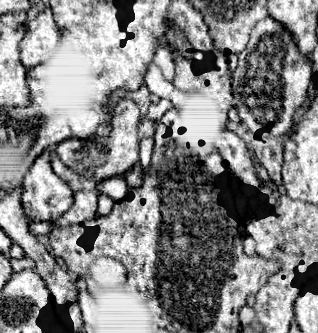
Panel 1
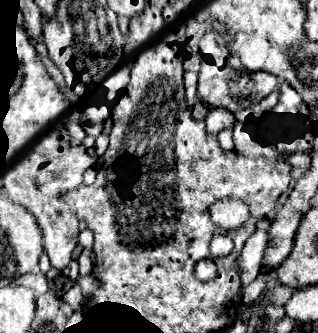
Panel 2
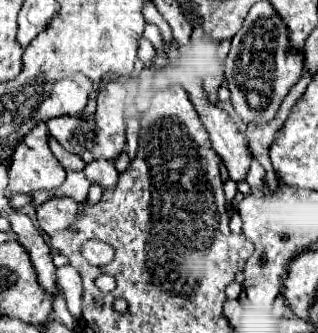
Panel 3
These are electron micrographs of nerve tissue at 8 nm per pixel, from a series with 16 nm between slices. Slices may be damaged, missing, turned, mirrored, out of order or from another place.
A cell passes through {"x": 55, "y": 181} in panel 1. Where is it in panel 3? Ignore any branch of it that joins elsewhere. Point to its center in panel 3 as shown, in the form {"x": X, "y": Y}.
{"x": 33, "y": 167}

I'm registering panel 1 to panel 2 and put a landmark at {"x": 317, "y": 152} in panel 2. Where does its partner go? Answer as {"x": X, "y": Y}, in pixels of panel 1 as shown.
{"x": 18, "y": 221}

